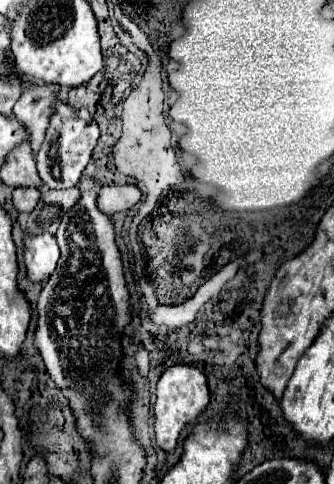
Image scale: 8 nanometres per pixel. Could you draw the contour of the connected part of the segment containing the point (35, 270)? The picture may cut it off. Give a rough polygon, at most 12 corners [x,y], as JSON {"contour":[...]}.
{"contour":[[51,233],[23,237],[31,281],[45,281],[59,261]]}

